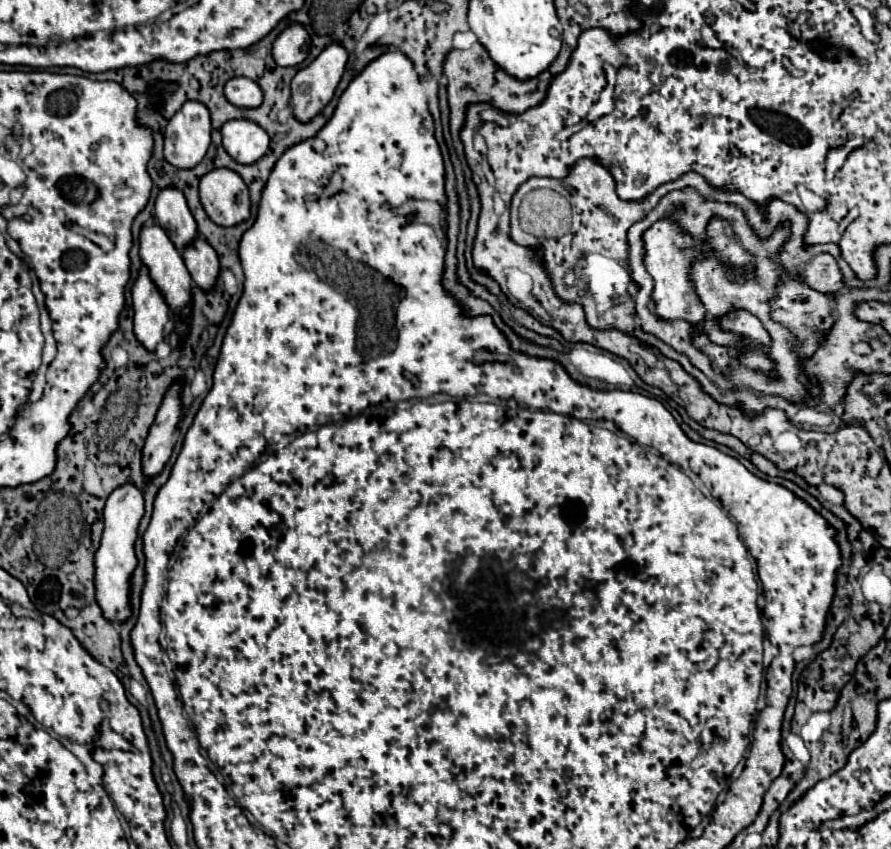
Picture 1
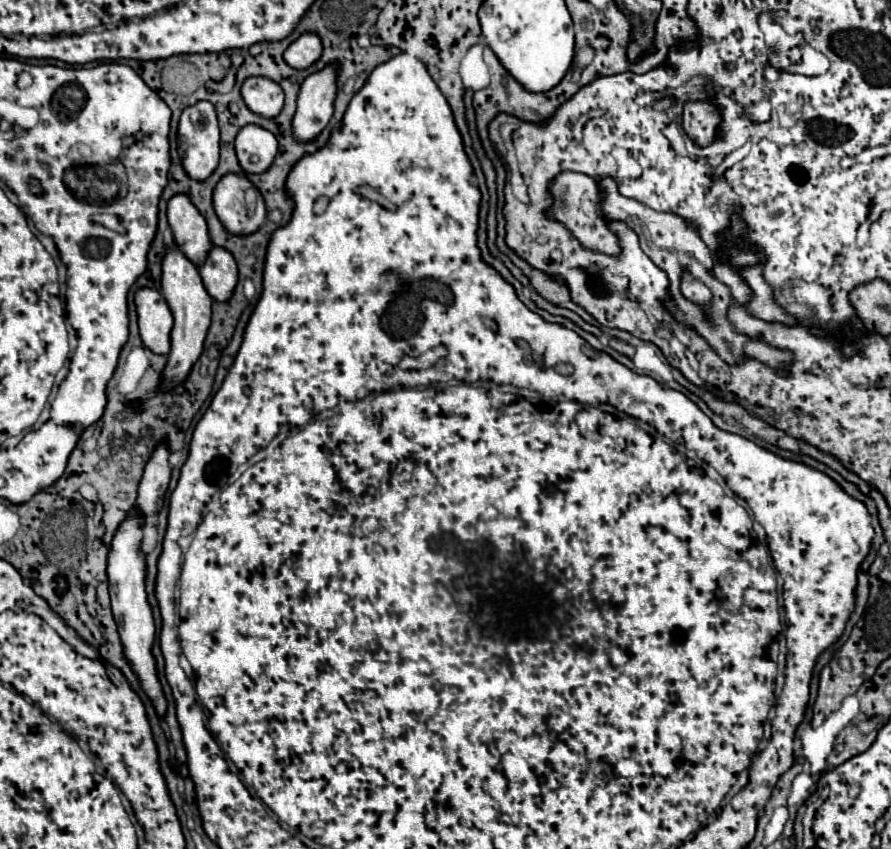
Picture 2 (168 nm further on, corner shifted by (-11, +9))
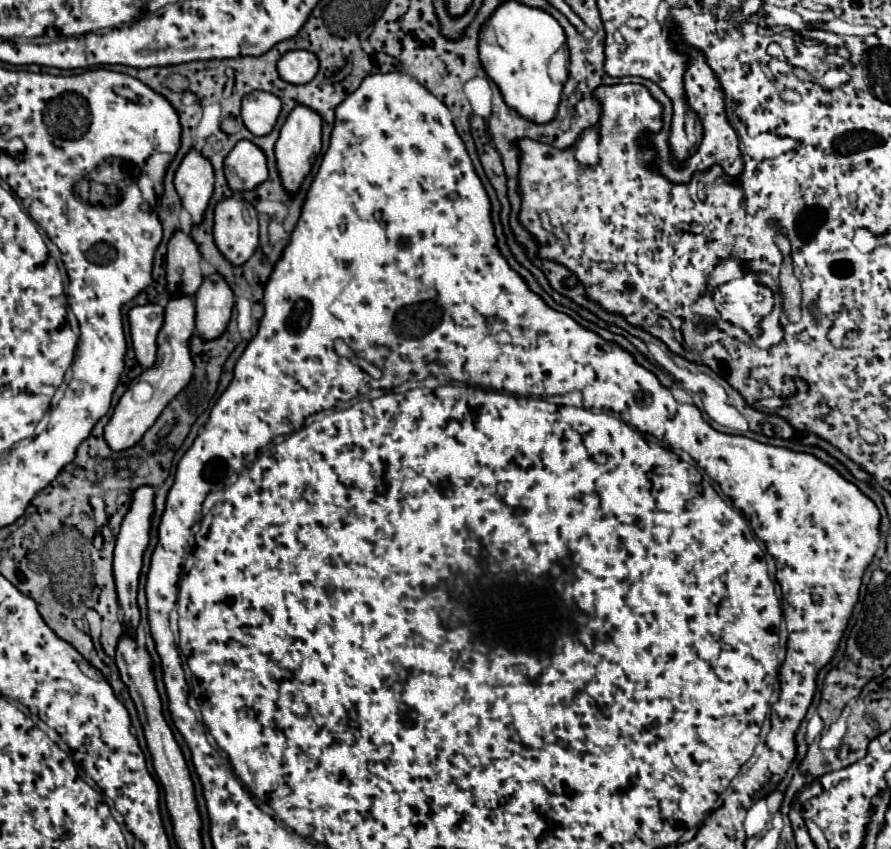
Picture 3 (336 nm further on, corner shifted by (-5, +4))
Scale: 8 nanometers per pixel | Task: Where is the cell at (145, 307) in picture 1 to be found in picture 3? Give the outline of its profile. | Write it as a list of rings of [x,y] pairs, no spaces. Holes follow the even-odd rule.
[[[158,304],[134,306],[128,312],[128,320],[136,360],[142,368],[150,368],[156,360],[156,336],[164,324],[164,308]]]

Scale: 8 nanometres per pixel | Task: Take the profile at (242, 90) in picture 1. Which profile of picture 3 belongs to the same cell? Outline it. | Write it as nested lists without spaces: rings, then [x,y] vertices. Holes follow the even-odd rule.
[[[254,90],[242,98],[242,120],[254,136],[266,136],[274,128],[282,102],[278,96]]]

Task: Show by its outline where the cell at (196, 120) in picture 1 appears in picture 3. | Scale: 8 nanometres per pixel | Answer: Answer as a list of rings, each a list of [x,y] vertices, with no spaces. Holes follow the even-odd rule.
[[[192,148],[176,170],[174,186],[182,206],[192,214],[192,220],[200,222],[214,190],[214,170],[210,160]]]

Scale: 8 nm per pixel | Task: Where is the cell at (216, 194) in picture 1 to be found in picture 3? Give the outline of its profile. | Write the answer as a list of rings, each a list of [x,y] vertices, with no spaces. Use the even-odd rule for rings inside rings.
[[[230,196],[218,202],[214,208],[214,240],[228,262],[236,266],[244,264],[258,246],[256,210],[250,204],[246,208],[246,202],[238,196]]]

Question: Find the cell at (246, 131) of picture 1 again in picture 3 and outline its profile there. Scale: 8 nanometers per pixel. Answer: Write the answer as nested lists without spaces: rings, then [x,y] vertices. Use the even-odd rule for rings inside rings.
[[[240,140],[224,160],[224,172],[232,190],[252,190],[268,178],[264,152],[250,140]]]

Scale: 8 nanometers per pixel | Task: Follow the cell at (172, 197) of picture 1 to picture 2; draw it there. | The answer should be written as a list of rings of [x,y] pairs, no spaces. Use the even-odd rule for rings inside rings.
[[[176,195],[168,201],[168,223],[174,231],[174,239],[176,239],[176,247],[194,263],[194,265],[202,265],[206,261],[206,253],[212,249],[212,241],[208,237],[208,229],[206,229],[206,221],[204,217],[198,213],[198,209],[190,203],[190,199],[186,195]]]

